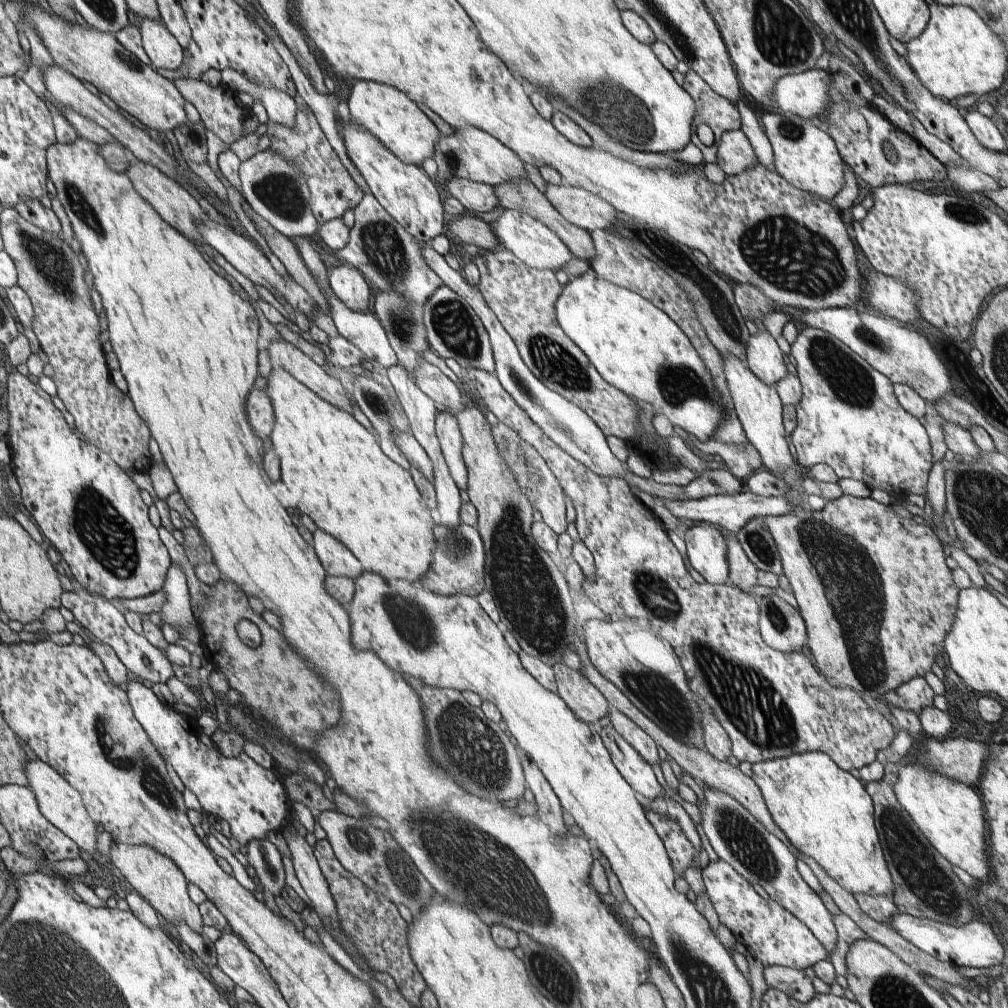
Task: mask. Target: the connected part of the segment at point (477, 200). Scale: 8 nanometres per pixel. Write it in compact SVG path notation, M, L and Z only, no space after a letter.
M450 178L448 182L444 182L444 188L449 196L455 197L466 209L477 214L491 212L501 204L497 188L490 184Z

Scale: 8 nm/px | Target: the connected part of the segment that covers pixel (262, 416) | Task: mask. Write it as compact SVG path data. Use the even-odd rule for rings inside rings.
M262 384L250 392L247 412L254 430L261 438L267 439L273 433L273 426L276 424L276 412L269 392L263 388Z

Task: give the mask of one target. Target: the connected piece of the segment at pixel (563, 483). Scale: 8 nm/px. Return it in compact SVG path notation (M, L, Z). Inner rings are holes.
M468 368L463 370L466 381L473 387L473 390L477 395L484 400L484 407L492 413L498 419L500 423L506 424L509 427L509 431L517 433L526 444L530 444L546 462L548 468L558 483L574 503L576 509L576 529L580 532L581 540L584 545L590 550L594 560L594 582L590 578L584 576L584 584L582 584L583 594L588 596L603 613L608 617L626 618L636 625L646 627L649 631L652 631L656 636L660 636L661 639L665 639L677 652L678 659L681 660L682 667L685 670L685 675L688 676L688 686L698 701L702 701L705 705L712 710L712 714L716 716L716 720L720 722L724 731L728 734L730 743L732 744L732 755L738 759L738 761L749 762L755 764L756 762L763 762L766 760L772 760L772 758L788 756L788 754L802 754L802 752L824 752L841 770L851 771L859 770L872 762L877 760L876 754L890 748L892 740L895 738L893 728L888 720L878 712L875 707L870 707L864 702L862 696L855 691L848 688L838 688L838 686L832 686L826 676L817 671L817 668L812 666L810 659L801 652L785 652L778 651L765 643L764 637L761 635L760 628L760 604L756 598L750 593L745 594L741 592L737 587L730 587L724 584L713 584L708 582L702 582L698 584L686 570L684 562L682 562L682 554L676 550L676 546L672 544L670 538L666 538L666 532L664 532L664 526L660 522L660 518L654 516L654 512L650 508L647 508L634 494L632 494L631 487L627 484L625 479L612 477L604 477L596 475L592 470L589 470L584 463L578 462L572 455L566 454L566 450L562 450L560 446L552 438L546 436L546 432L542 430L536 422L530 420L530 416L526 414L524 410L506 393L506 390L502 388L498 378L494 373L486 372L484 370L478 370L476 368Z

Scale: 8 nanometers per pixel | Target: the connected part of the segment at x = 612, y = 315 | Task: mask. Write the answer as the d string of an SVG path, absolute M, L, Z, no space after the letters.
M592 269L582 276L571 277L556 304L557 320L566 335L588 356L602 378L617 390L634 400L652 406L655 414L665 414L673 426L693 434L701 443L714 438L714 434L729 417L725 399L718 390L713 372L698 354L692 340L678 327L668 314L649 302L636 291L627 290L597 277Z

